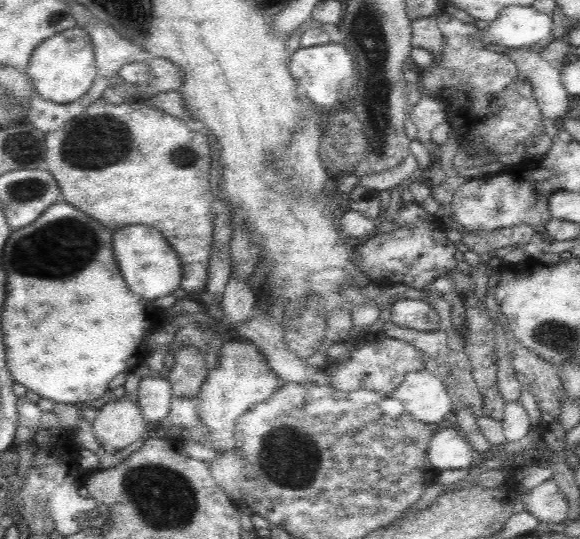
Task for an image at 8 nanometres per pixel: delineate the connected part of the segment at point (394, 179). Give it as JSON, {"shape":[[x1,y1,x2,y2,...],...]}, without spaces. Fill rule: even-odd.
{"shape":[[410,152,397,167,391,167,391,169,385,169,381,173,370,173,365,177,361,177,358,186,372,189,379,193,391,191,402,185,418,168,417,159]]}

